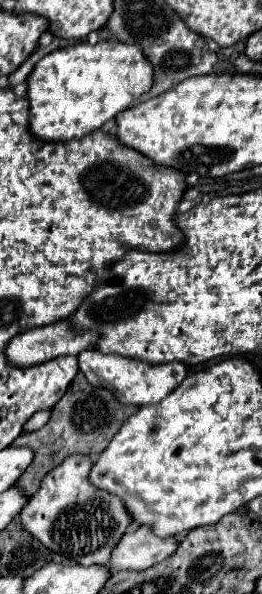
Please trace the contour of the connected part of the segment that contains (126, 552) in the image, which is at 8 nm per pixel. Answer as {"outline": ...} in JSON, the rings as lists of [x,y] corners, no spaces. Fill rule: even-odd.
{"outline":[[[139,525],[135,531],[123,535],[119,545],[115,547],[109,569],[123,571],[123,569],[147,569],[171,557],[177,551],[179,541],[175,537],[157,537],[151,527]]]}

